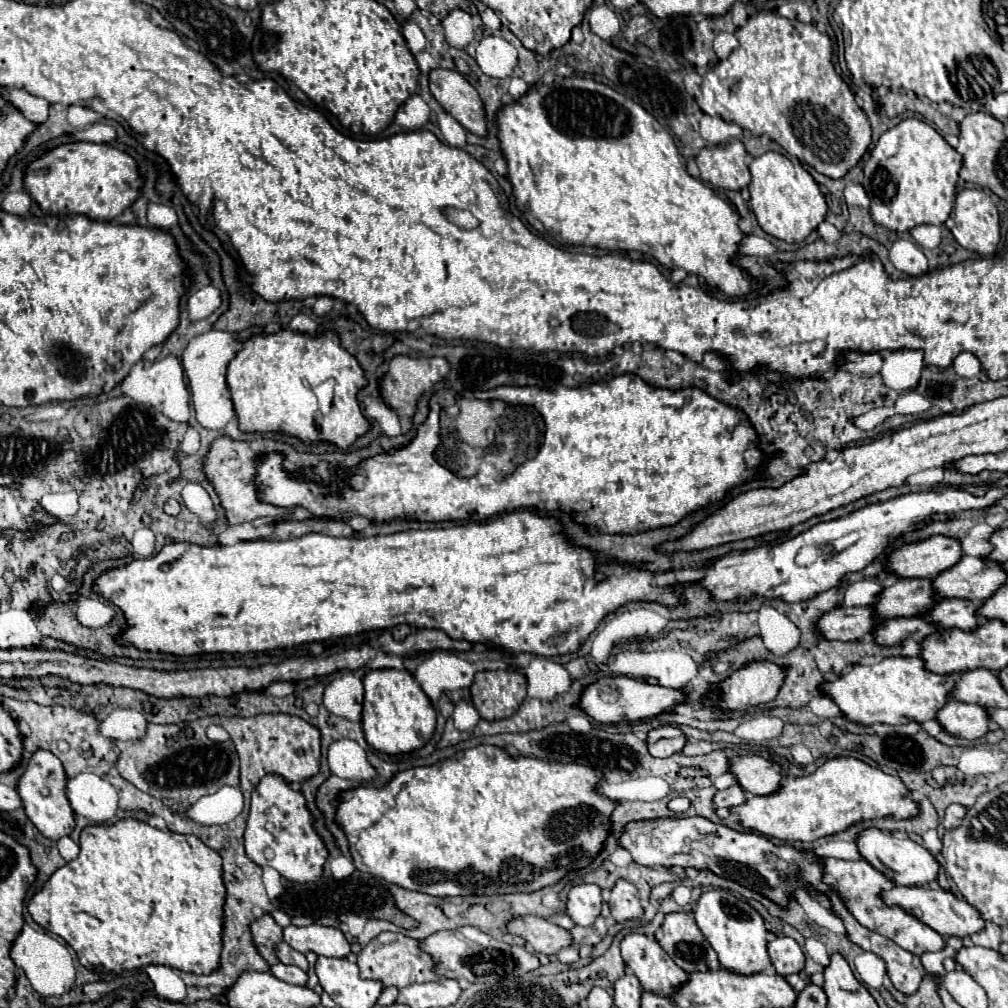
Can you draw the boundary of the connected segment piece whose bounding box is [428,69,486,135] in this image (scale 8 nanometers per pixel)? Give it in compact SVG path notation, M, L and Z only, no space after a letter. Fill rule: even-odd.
M434 69L428 75L434 99L450 113L466 131L486 135L484 105L478 91L458 73L450 69Z

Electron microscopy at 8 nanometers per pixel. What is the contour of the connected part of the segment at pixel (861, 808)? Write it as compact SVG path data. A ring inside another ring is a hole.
M836 757L836 759L828 759L812 775L804 775L804 777L796 777L796 779L784 777L780 789L774 795L768 795L768 797L754 795L744 805L740 805L740 809L732 809L732 811L740 817L740 823L744 827L758 831L766 837L774 837L774 839L782 839L782 841L816 841L820 837L846 831L848 827L852 827L858 821L884 819L888 815L896 821L910 819L920 813L920 807L914 799L908 797L908 789L900 777L886 775L884 771L870 767L864 761L854 759L854 757Z

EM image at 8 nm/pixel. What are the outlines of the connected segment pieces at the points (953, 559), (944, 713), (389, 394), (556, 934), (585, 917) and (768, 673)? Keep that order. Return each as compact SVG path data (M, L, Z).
M934 535L922 543L912 543L896 549L890 557L888 571L900 577L934 579L942 571L954 567L962 555L964 553L958 539Z
M950 699L938 713L938 721L942 727L962 739L980 739L984 737L990 729L990 713L982 705L970 705L970 703L960 703L956 699Z
M398 355L390 361L388 375L382 383L382 397L386 405L398 415L402 423L402 433L412 429L412 415L416 411L416 403L424 391L430 391L438 381L442 381L450 373L450 363L444 357L406 357Z
M534 915L518 917L508 923L508 933L524 937L536 953L556 955L560 949L572 945L570 931L550 923L548 919L540 919Z
M576 885L568 893L566 911L576 925L590 927L602 909L602 889L598 885Z
M774 663L746 665L714 687L724 691L716 705L724 711L746 711L770 703L780 689L780 681L784 681L784 669Z

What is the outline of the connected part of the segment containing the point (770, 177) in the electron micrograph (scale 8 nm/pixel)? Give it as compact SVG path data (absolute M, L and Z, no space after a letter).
M768 151L750 163L750 175L750 205L764 233L786 243L800 243L824 221L828 211L826 199L812 175L798 161L794 163L782 153Z

